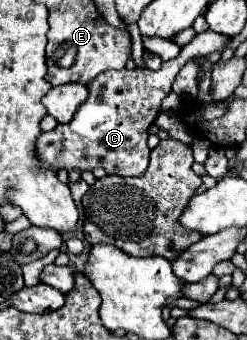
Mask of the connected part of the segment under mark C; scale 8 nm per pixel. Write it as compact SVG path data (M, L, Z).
M204 31L198 33L176 59L162 65L158 71L150 69L122 69L122 71L104 71L88 85L88 99L82 103L78 113L68 125L58 125L50 133L42 133L36 141L38 157L46 167L58 169L80 169L80 171L92 171L94 167L106 169L110 175L120 177L138 177L146 171L150 149L146 145L148 139L148 127L154 123L162 97L166 97L172 89L172 83L182 69L182 65L194 57L194 55L206 55L206 53L222 53L226 45L230 43L230 37Z

